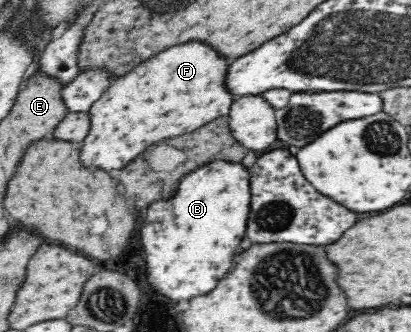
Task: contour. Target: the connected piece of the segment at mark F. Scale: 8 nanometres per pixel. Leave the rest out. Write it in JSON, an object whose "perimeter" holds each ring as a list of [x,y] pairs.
{"perimeter":[[[187,41],[143,61],[127,75],[115,79],[89,111],[93,123],[81,147],[81,163],[105,171],[123,169],[145,147],[161,139],[191,133],[219,115],[228,116],[234,101],[225,87],[227,69],[227,59],[221,59],[213,47]]]}

